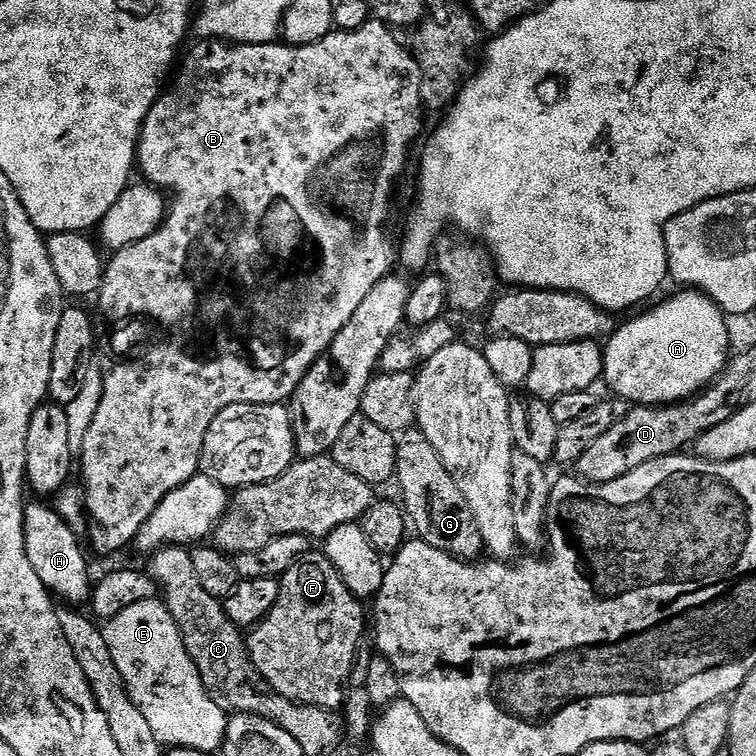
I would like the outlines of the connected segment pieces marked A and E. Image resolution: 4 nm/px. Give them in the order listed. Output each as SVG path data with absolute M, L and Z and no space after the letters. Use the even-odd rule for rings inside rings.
M680 290L677 296L662 301L657 308L643 312L636 314L641 316L636 316L625 324L623 321L616 331L607 337L603 345L603 383L608 383L613 397L632 406L667 406L679 404L681 400L691 400L724 371L730 359L724 313L709 296L695 290Z
M163 599L147 600L138 602L138 606L129 606L127 610L122 610L122 614L107 621L102 631L106 638L106 646L110 646L114 663L118 665L118 671L122 673L126 682L126 690L130 690L130 698L134 698L134 706L142 710L142 715L146 717L146 722L150 722L150 730L154 730L158 742L168 750L189 748L201 754L219 753L224 747L229 713L221 710L208 696L206 686L202 686L202 678Z

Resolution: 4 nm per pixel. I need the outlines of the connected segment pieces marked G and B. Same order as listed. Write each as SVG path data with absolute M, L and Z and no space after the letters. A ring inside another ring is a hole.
M412 434L404 439L399 441L396 449L395 479L400 480L400 492L404 495L402 507L415 535L430 546L434 546L434 550L442 550L456 560L479 561L486 552L482 542L482 530L478 530L478 522L470 510L470 505L466 503L466 498L462 498L462 490L458 490L458 482L454 482L450 470L446 470L446 466L442 462L438 450L434 450L434 446L430 446L430 442L424 439L423 435Z
M372 18L353 32L334 30L317 44L233 44L206 38L196 42L200 44L193 46L188 57L183 57L184 65L180 73L179 68L175 73L172 89L157 95L154 106L140 125L138 172L145 176L141 177L151 187L167 194L171 203L167 205L163 224L153 236L129 248L119 249L113 255L116 257L107 261L98 293L104 320L108 323L108 361L102 369L102 402L98 402L94 422L90 422L90 430L86 430L78 456L78 476L80 472L84 479L82 491L94 551L112 556L127 544L129 547L162 498L200 472L200 455L206 434L230 406L291 401L302 378L328 351L350 318L354 318L366 294L370 294L370 290L374 290L374 286L393 271L392 259L397 259L398 248L395 243L392 245L387 228L388 219L392 216L392 199L396 196L396 183L403 178L404 167L412 156L412 147L416 139L417 144L421 139L420 131L426 117L420 67L411 51L396 41L395 34L383 20ZM244 352L252 364L244 364ZM156 355L164 356L164 360L152 360Z

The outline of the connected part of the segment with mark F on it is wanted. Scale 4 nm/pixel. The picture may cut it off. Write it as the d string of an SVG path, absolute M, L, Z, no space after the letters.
M312 554L303 560L299 560L280 580L278 602L274 602L270 614L247 633L246 643L248 653L258 670L258 674L262 674L262 678L272 687L273 692L278 693L279 696L286 697L288 700L294 701L296 704L305 704L311 708L327 708L329 710L343 709L346 693L349 691L350 681L352 679L352 668L356 665L356 654L362 641L365 639L363 607L365 608L365 605L348 589L346 582L342 582L338 570L334 570L332 563L323 554L316 554L316 556Z

